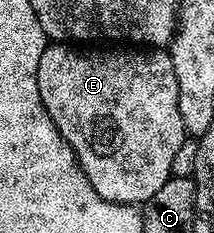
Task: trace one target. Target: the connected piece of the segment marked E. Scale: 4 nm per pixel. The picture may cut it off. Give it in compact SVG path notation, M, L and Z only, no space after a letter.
M66 42L47 43L38 67L40 98L58 133L78 155L78 164L88 182L92 182L92 190L108 202L141 206L170 180L175 171L174 159L182 143L188 140L184 122L180 122L176 66L172 66L172 58L166 50L103 48L106 48L103 52L86 52L90 50L79 50Z

